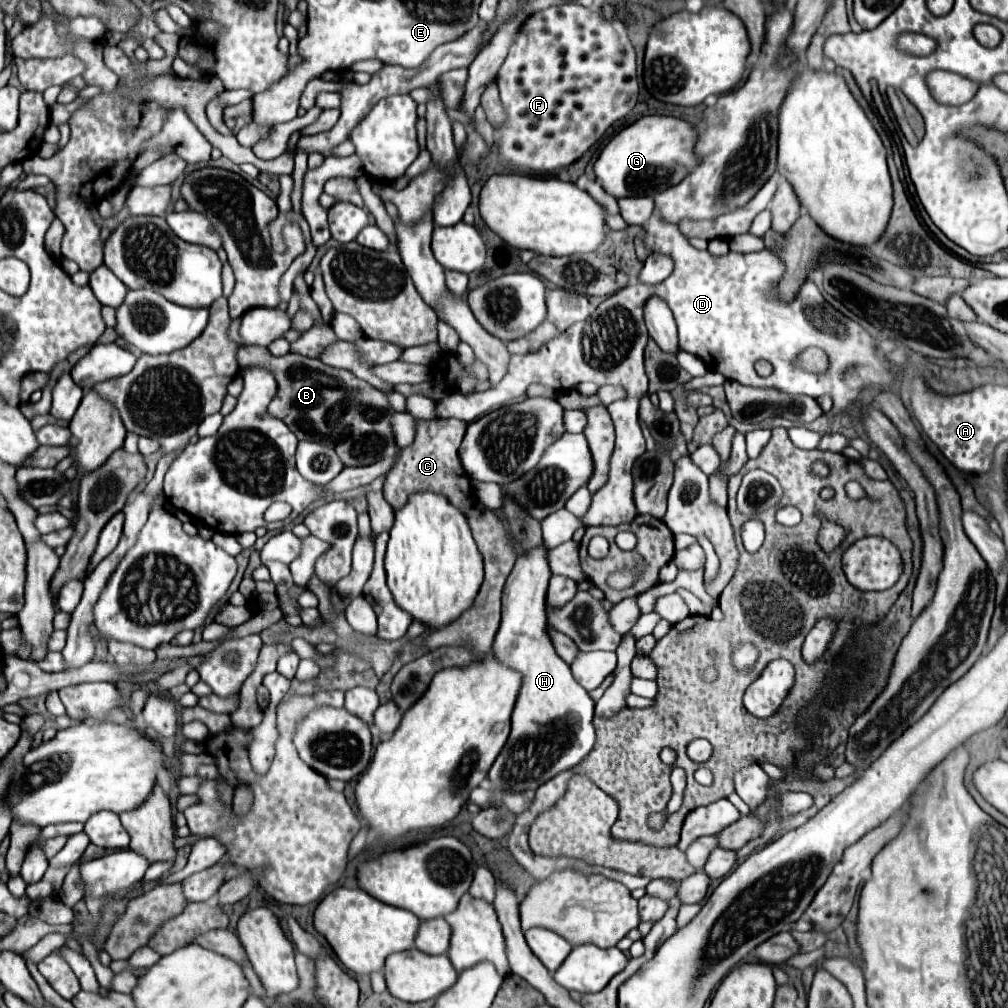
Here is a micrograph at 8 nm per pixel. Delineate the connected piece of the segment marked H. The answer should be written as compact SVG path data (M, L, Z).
M541 544L535 550L529 550L517 558L517 562L505 582L503 620L501 620L501 628L493 642L493 654L503 664L507 664L523 674L523 686L521 686L515 710L513 710L509 740L503 746L503 750L499 752L499 756L493 762L489 776L487 776L491 780L491 784L495 786L495 794L537 790L541 784L545 784L559 772L577 766L591 752L591 748L595 744L595 728L593 728L595 702L589 698L587 690L583 690L581 684L573 678L569 664L557 656L557 652L547 636L545 594L547 594L549 578L551 578L551 570L549 570L549 562L547 562L547 548L545 548L545 544Z

